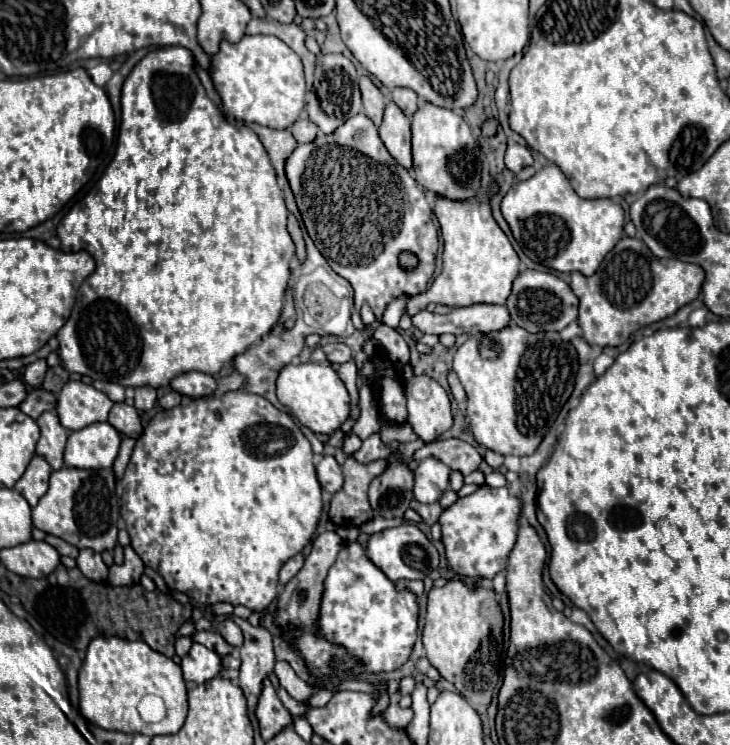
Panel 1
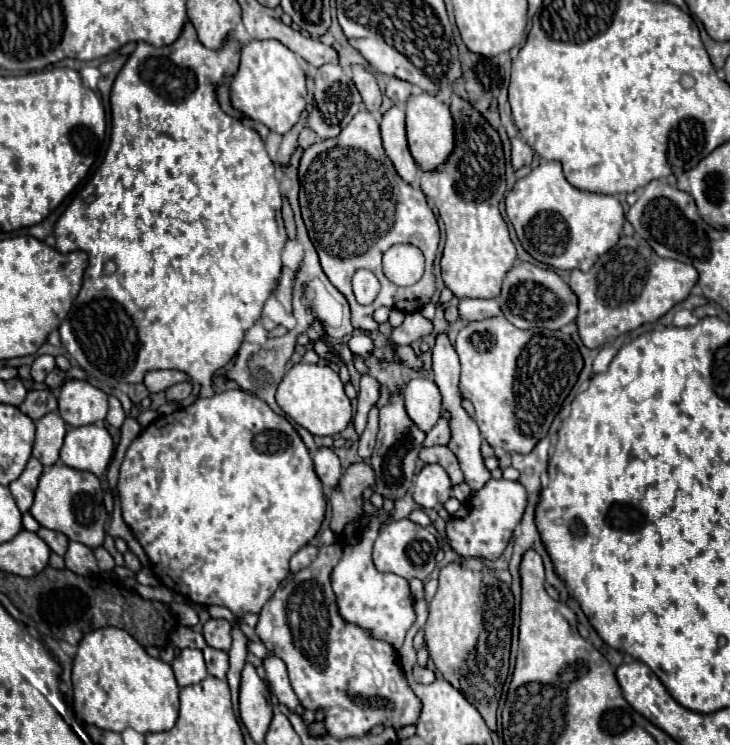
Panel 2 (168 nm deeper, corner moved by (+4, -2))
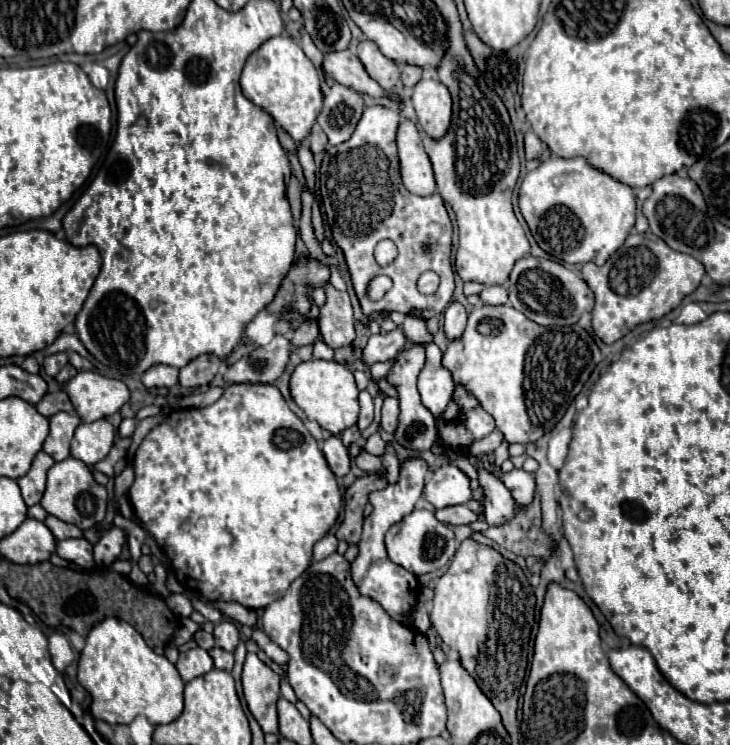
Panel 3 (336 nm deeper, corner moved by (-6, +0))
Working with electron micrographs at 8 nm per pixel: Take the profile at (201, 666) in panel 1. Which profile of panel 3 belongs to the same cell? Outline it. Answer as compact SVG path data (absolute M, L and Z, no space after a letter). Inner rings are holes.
M195 647L195 649L189 649L187 653L181 653L175 667L177 667L181 679L187 683L195 677L201 677L201 675L209 673L213 669L213 661L211 661L211 657L205 649Z

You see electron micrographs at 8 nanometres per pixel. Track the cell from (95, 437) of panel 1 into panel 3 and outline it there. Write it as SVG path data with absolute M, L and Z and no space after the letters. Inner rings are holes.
M107 419L81 423L75 429L75 437L71 441L71 455L91 467L107 457L113 441L115 441L115 429Z

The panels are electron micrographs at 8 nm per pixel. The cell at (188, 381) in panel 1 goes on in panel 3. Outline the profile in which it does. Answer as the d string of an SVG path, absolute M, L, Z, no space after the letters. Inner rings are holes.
M153 365L149 367L143 375L141 381L145 387L173 387L177 383L179 377L179 369L171 367L171 365Z

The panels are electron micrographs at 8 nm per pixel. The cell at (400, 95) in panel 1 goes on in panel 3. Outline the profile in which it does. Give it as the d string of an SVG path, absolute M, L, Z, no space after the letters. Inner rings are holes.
M401 65L401 81L405 87L415 87L415 83L423 77L423 69L415 65Z

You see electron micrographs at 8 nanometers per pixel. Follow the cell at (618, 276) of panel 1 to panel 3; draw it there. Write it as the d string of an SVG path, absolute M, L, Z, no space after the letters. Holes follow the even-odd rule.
M647 231L647 233L631 233L627 237L627 241L623 243L623 247L619 251L615 251L607 259L605 265L597 267L595 263L585 263L581 269L581 275L587 281L587 285L593 289L595 301L597 301L595 309L593 309L595 335L603 343L615 343L617 339L621 339L627 331L631 331L639 323L659 319L659 317L667 315L671 309L675 309L683 301L683 297L687 297L689 293L693 293L699 287L701 277L705 275L705 269L703 269L703 263L699 263L695 257L671 249L661 237Z

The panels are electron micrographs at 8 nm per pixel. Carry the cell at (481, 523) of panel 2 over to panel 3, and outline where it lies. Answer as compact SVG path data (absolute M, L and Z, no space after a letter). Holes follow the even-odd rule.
M513 469L509 473L503 473L503 485L511 491L511 495L515 497L515 503L519 507L525 507L533 501L535 495L535 479L531 473L523 471L523 469Z

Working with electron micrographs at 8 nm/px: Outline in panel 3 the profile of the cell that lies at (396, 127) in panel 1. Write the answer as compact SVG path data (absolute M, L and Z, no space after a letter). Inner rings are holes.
M401 121L397 131L397 147L403 185L415 195L433 195L437 191L437 183L433 177L431 159L423 149L423 141L413 121Z

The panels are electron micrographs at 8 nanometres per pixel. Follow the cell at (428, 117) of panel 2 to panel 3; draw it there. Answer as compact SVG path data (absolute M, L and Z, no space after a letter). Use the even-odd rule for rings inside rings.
M421 79L413 87L413 107L417 123L429 137L443 137L451 123L451 95L449 89L437 79Z

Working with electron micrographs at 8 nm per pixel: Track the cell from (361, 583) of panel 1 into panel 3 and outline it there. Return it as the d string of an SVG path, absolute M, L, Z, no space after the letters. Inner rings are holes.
M421 457L405 459L399 467L399 481L389 483L385 489L373 491L369 495L369 503L373 505L373 513L365 519L363 537L359 543L359 555L351 563L351 573L353 573L353 581L355 581L357 589L363 595L369 595L371 599L379 601L385 607L385 611L391 617L395 617L397 621L403 621L403 615L413 613L413 607L415 607L417 595L419 595L419 581L413 573L409 573L401 565L393 563L391 559L387 559L383 537L391 525L395 525L397 521L401 521L405 515L409 515L415 509L415 503L423 493L427 473L429 473L429 467Z

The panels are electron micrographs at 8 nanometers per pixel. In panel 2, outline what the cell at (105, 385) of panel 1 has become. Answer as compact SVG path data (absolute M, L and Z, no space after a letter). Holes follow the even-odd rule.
M109 396L109 411L107 413L106 421L116 427L121 428L125 420L125 413L120 401L114 397Z

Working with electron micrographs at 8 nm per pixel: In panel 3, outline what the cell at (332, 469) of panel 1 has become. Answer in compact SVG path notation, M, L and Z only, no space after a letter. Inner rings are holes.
M331 435L325 443L323 443L323 453L327 457L327 463L331 467L331 471L337 477L343 477L349 473L349 453L347 447L343 445L343 441L335 435Z

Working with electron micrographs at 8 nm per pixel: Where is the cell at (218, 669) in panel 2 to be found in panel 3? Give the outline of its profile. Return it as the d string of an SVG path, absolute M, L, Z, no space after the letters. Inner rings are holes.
M213 647L213 649L209 649L209 655L211 655L213 665L217 669L223 669L223 671L231 671L233 669L233 653L227 653L227 651L219 649L219 647Z

